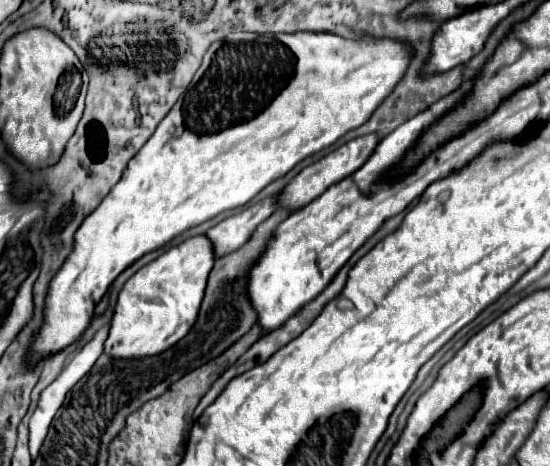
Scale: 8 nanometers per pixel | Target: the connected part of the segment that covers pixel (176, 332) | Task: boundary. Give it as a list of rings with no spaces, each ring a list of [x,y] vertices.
[[[202,234],[202,236],[188,238],[178,246],[172,246],[168,252],[160,254],[154,262],[140,268],[124,284],[124,288],[118,294],[118,302],[116,302],[116,308],[114,308],[112,326],[110,326],[110,334],[108,334],[104,352],[114,356],[114,358],[144,358],[144,356],[160,354],[160,352],[168,350],[170,346],[174,346],[180,338],[184,338],[196,322],[200,302],[202,302],[204,290],[206,290],[206,278],[208,278],[214,262],[216,262],[214,246]]]

